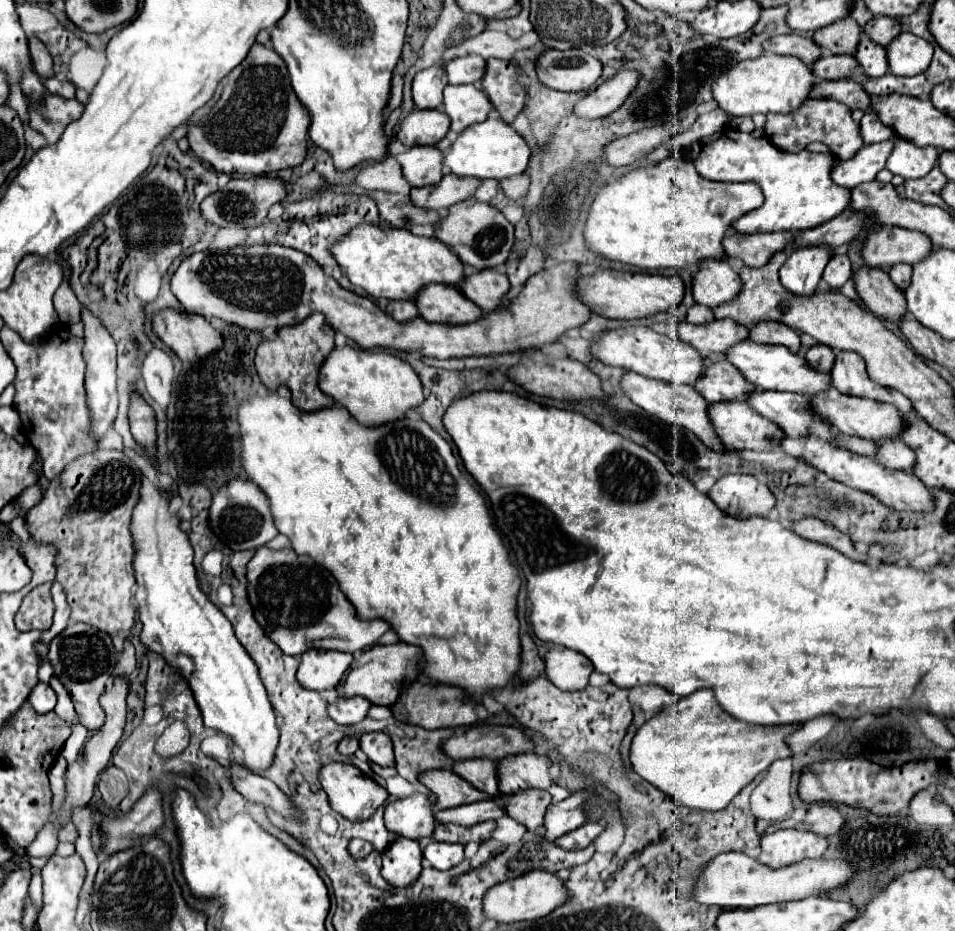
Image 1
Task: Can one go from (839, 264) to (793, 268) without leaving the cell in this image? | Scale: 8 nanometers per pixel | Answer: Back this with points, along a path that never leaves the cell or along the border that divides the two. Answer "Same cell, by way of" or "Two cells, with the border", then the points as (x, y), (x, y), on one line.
Two cells, with the border (822, 279), (825, 266), (829, 263), (830, 257), (834, 254), (835, 250)

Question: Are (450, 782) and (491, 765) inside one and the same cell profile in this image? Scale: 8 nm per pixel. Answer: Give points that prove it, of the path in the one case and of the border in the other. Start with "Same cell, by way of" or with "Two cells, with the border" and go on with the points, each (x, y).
Two cells, with the border (451, 768), (463, 780), (470, 781), (472, 785), (476, 785), (483, 792), (492, 793), (495, 798)

